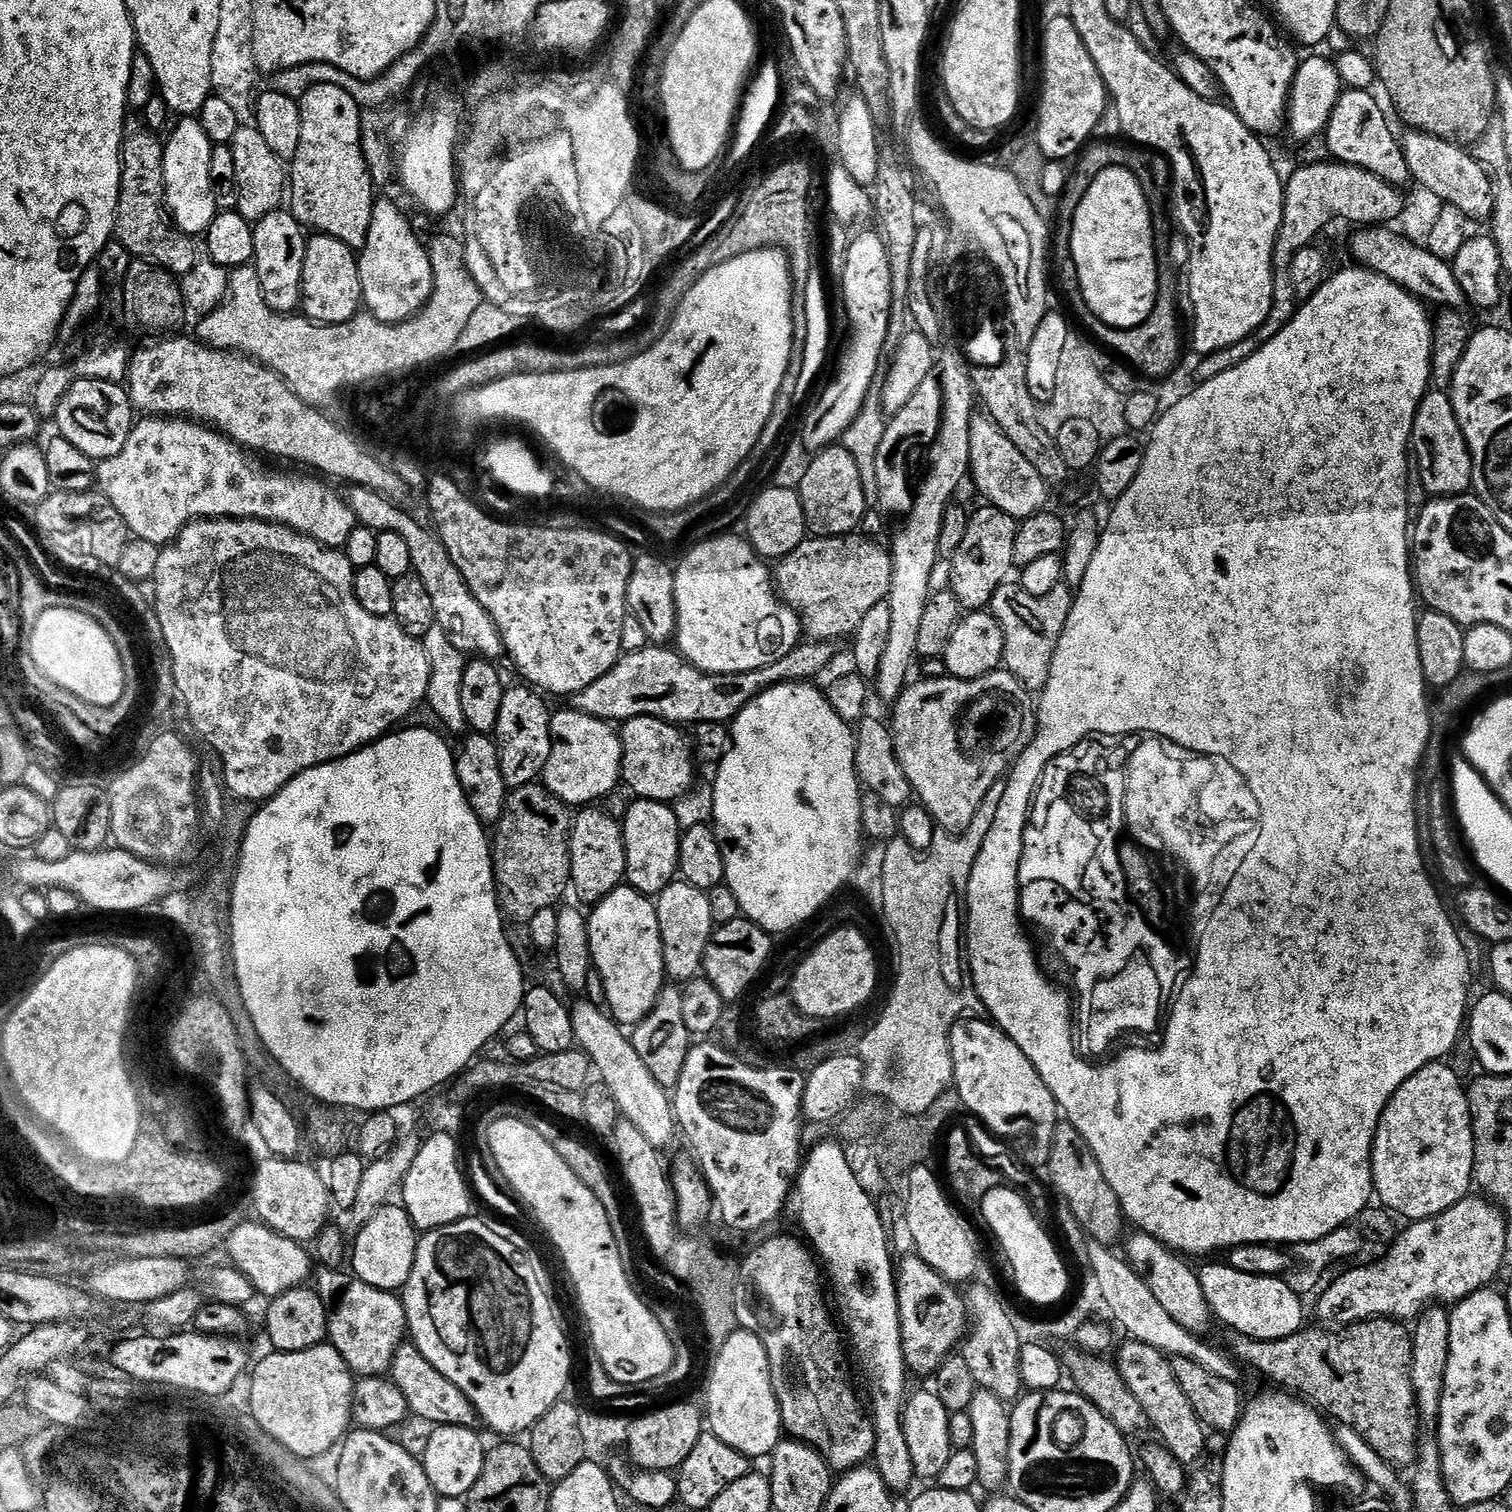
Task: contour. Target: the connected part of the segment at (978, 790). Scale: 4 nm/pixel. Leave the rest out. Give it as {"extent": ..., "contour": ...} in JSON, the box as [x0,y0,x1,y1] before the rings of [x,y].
{"extent":[890,670,1037,837],"contour":[[[997,670],[986,674],[982,678],[974,678],[973,680],[959,680],[947,674],[941,674],[937,680],[920,680],[917,684],[909,683],[895,703],[891,705],[892,720],[890,719],[890,731],[892,733],[892,748],[896,752],[898,762],[902,766],[902,774],[906,774],[906,778],[910,782],[915,799],[921,805],[927,808],[932,819],[935,820],[935,827],[944,832],[948,832],[952,837],[964,833],[972,822],[974,816],[982,811],[985,807],[984,799],[992,792],[992,787],[996,783],[999,785],[1005,779],[1006,773],[1016,763],[1022,753],[1026,750],[1026,746],[1030,746],[1030,742],[1036,733],[1036,714],[1037,705],[1034,703],[1033,693],[1027,688],[1022,687],[1018,682],[1018,678],[1007,670]]]}

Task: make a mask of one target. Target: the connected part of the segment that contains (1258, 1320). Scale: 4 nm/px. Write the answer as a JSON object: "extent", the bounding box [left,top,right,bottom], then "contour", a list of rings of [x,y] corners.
{"extent":[1198,1262,1305,1340],"contour":[[[1224,1262],[1201,1267],[1198,1275],[1211,1315],[1215,1319],[1217,1316],[1225,1329],[1241,1332],[1255,1340],[1285,1340],[1305,1327],[1305,1301],[1290,1288],[1287,1279],[1242,1274]]]}

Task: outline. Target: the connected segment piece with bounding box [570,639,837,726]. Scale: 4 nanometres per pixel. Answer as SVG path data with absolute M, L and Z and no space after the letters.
M809 639L797 644L786 658L770 662L762 670L750 670L738 674L710 674L689 664L679 651L668 646L647 646L641 652L621 655L619 662L598 682L590 682L586 690L571 697L570 704L575 711L585 712L599 720L623 722L639 716L664 720L667 724L685 726L693 724L727 725L735 720L747 704L767 688L779 684L808 682L836 656L837 645L827 640Z

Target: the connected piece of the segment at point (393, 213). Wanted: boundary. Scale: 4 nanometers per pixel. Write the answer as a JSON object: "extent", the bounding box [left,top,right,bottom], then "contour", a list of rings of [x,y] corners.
{"extent":[358,199,434,324],"contour":[[[384,199],[377,203],[376,209],[372,211],[368,237],[358,259],[360,261],[360,285],[364,295],[364,304],[367,311],[376,319],[387,324],[401,324],[404,320],[412,319],[431,298],[434,274],[430,266],[425,241],[420,241],[419,234],[412,229],[411,222],[404,217],[404,212],[398,205],[391,204],[390,201]]]}

